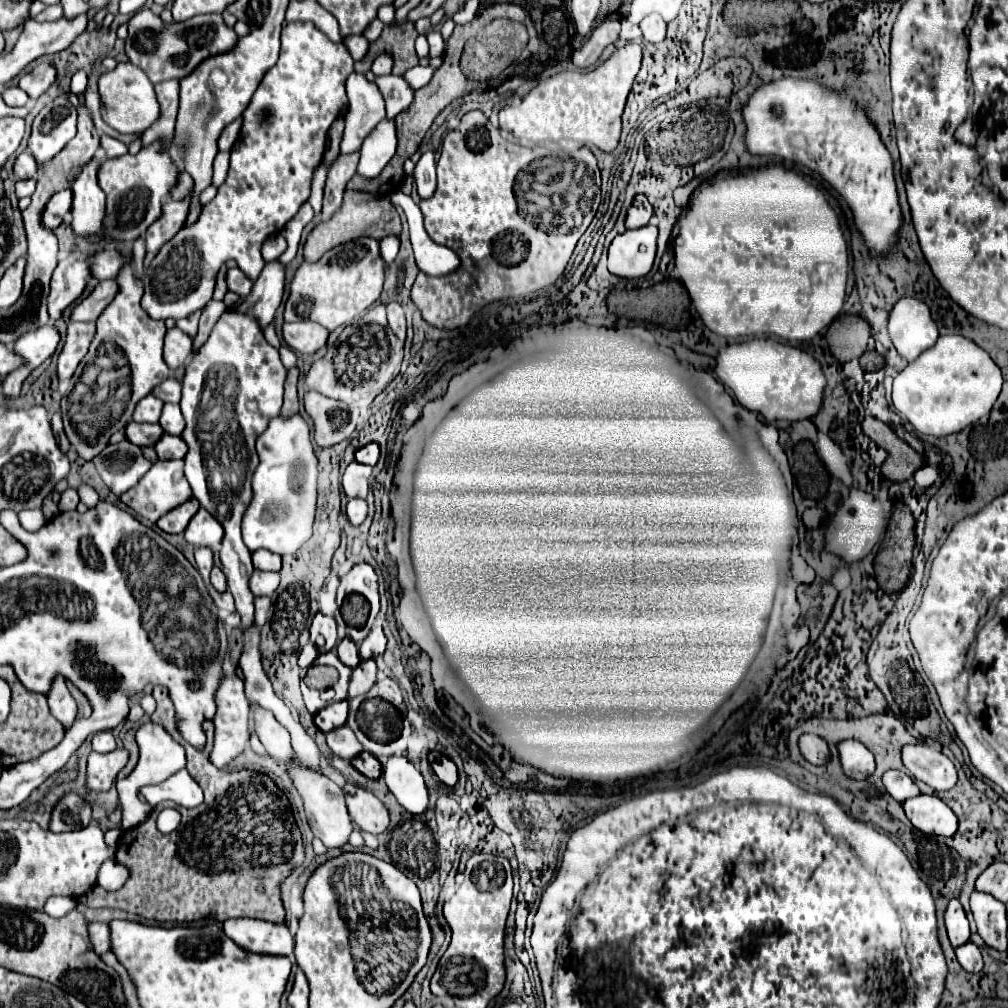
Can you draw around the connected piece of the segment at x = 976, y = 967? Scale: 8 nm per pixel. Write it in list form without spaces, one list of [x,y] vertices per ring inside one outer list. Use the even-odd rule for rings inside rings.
[[[969,940],[969,942],[961,944],[961,946],[957,946],[957,948],[955,948],[955,954],[957,954],[959,964],[961,964],[967,972],[971,972],[971,974],[981,972],[981,968],[983,968],[983,958],[981,958],[981,952],[979,952],[979,948],[977,948],[975,942]]]

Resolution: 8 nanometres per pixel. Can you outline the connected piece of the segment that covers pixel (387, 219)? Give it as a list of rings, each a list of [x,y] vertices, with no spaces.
[[[347,190],[345,198],[343,198],[343,206],[339,208],[339,212],[331,220],[317,224],[313,228],[313,232],[307,236],[305,260],[307,262],[317,262],[331,248],[335,248],[339,244],[345,244],[349,240],[361,238],[361,236],[371,236],[375,240],[381,240],[383,236],[389,236],[389,234],[399,236],[399,232],[401,232],[401,220],[399,220],[399,214],[397,214],[389,196]]]

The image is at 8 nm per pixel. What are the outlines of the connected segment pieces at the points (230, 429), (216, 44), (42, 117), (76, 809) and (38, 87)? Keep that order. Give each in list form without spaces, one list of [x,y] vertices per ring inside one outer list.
[[[225,310],[217,320],[213,332],[209,334],[207,342],[195,350],[191,362],[185,368],[183,378],[183,398],[181,398],[181,412],[185,416],[185,432],[181,438],[187,442],[189,452],[185,456],[185,476],[193,488],[193,496],[199,504],[213,514],[225,530],[223,546],[221,546],[221,562],[223,572],[227,576],[229,592],[235,598],[235,608],[241,614],[241,626],[251,628],[255,622],[255,596],[249,590],[249,576],[253,574],[251,554],[245,550],[241,540],[241,518],[245,508],[249,506],[251,496],[251,476],[259,464],[255,452],[257,436],[267,428],[269,416],[277,416],[283,406],[283,382],[285,382],[285,366],[279,358],[279,352],[265,340],[259,322],[251,314]]]
[[[141,8],[129,20],[129,38],[125,40],[125,52],[129,62],[139,66],[153,84],[169,80],[169,78],[185,78],[189,76],[197,64],[207,60],[209,56],[217,56],[227,52],[237,42],[237,34],[233,28],[227,28],[221,16],[197,16],[183,24],[165,24],[159,16],[155,16],[149,8]]]
[[[65,94],[49,102],[37,114],[29,136],[29,150],[37,164],[53,160],[65,148],[65,144],[75,136],[75,124],[77,110]]]
[[[69,792],[69,794],[65,794],[65,798],[61,798],[53,806],[49,830],[51,832],[67,832],[67,830],[83,828],[89,822],[91,822],[91,814],[85,808],[85,800],[79,794]]]
[[[39,64],[25,76],[21,76],[19,86],[29,94],[31,100],[37,100],[47,88],[57,80],[57,68],[53,64]]]

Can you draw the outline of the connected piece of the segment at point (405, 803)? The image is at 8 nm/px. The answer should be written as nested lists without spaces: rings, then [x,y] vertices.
[[[391,756],[383,766],[383,778],[397,802],[411,814],[423,814],[429,808],[429,792],[421,772],[405,756]]]

